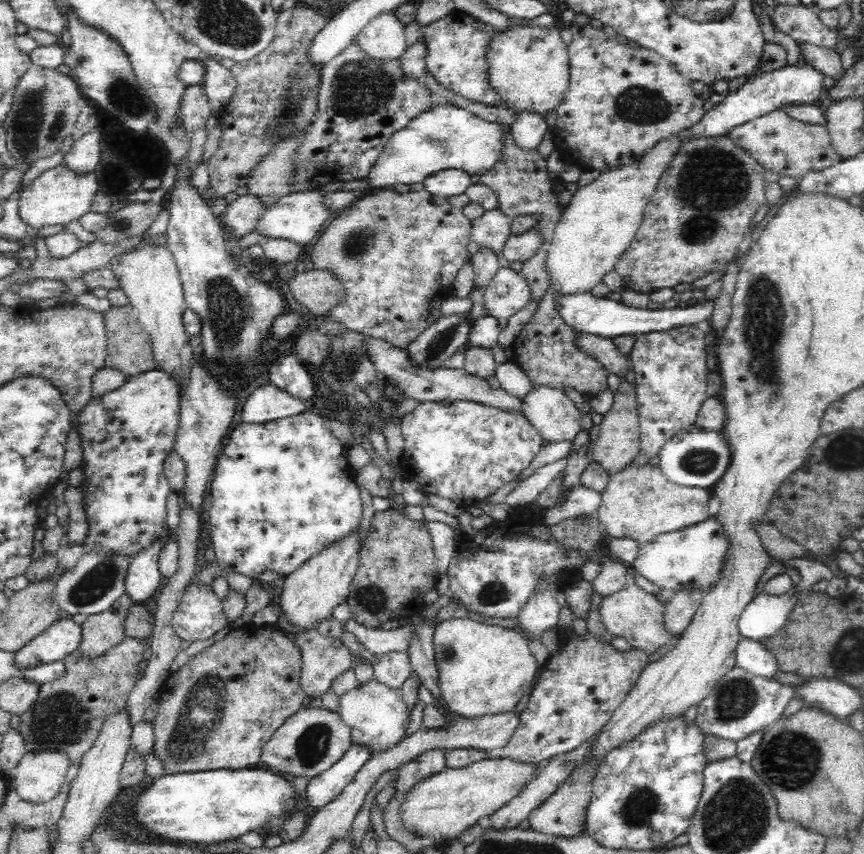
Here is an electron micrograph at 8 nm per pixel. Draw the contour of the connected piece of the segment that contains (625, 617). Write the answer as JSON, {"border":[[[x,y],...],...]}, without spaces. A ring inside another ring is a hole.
{"border":[[[638,584],[624,586],[622,590],[606,596],[604,602],[600,604],[600,618],[604,628],[614,638],[624,638],[626,642],[630,642],[634,650],[640,650],[646,656],[656,654],[662,646],[670,644],[670,640],[674,638],[674,632],[668,628],[668,624],[664,624],[664,614],[666,606],[660,604],[654,594],[646,592]]]}

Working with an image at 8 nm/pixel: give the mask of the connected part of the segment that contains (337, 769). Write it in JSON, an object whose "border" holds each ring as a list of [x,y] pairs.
{"border":[[[352,744],[350,750],[328,770],[320,772],[316,778],[310,780],[306,788],[306,798],[310,808],[318,812],[328,806],[332,800],[338,800],[344,788],[354,780],[354,776],[362,770],[362,766],[372,758],[372,748]]]}

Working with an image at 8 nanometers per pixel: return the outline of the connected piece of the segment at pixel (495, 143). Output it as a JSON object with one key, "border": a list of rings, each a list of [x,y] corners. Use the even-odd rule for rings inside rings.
{"border":[[[454,104],[432,106],[428,112],[414,118],[406,128],[392,134],[384,154],[368,176],[370,188],[390,190],[394,184],[424,184],[428,176],[442,170],[464,170],[468,176],[488,172],[500,158],[502,130],[500,124],[484,122],[468,110]]]}

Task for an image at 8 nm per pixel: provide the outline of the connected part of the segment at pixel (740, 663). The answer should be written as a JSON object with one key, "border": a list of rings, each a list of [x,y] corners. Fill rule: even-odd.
{"border":[[[742,638],[738,642],[736,666],[754,676],[764,676],[764,678],[772,678],[778,672],[776,658],[766,652],[762,642],[754,642],[750,638]]]}

